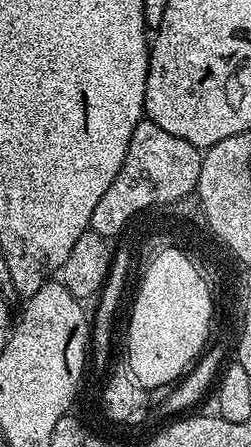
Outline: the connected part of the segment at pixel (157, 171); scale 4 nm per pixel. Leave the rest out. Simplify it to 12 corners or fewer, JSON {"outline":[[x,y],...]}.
{"outline":[[142,118],[91,214],[121,236],[130,213],[197,187],[202,149]]}

